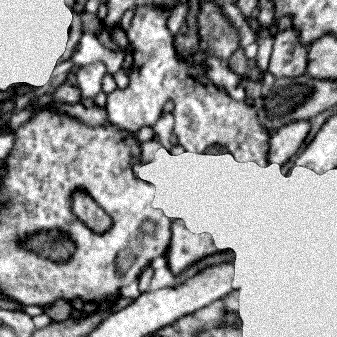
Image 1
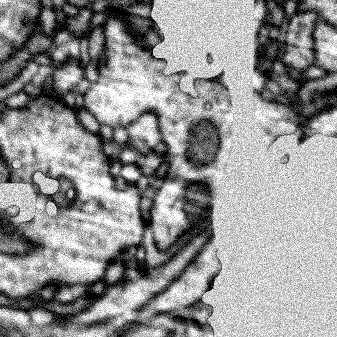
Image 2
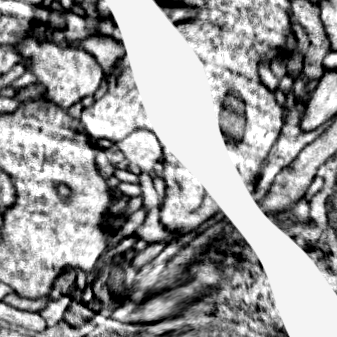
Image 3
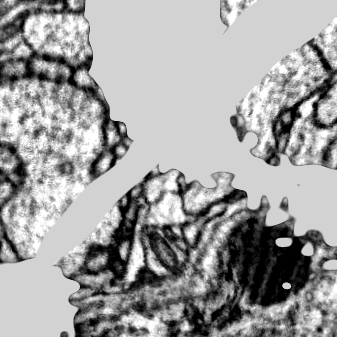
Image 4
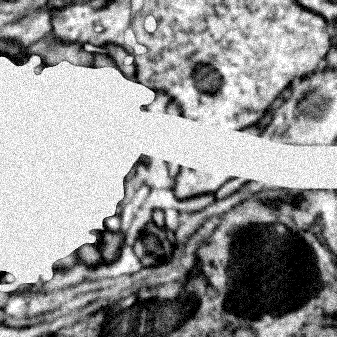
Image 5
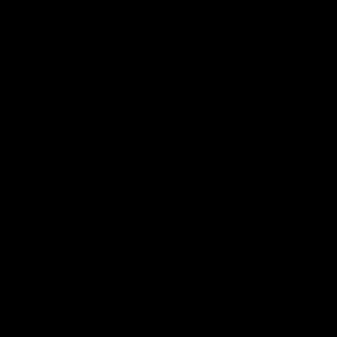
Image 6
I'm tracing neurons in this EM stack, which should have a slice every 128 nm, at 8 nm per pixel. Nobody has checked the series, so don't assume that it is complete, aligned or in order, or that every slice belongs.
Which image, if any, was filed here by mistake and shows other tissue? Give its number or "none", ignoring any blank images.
none

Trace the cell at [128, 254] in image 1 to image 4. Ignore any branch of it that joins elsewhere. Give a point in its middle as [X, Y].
[49, 127]

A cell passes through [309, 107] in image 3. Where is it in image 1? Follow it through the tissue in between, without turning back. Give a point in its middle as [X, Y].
[283, 144]

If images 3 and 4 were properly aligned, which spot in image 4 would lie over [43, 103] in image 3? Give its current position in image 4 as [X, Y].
[49, 80]

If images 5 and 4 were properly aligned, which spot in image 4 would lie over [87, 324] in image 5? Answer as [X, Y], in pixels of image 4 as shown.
[93, 304]

